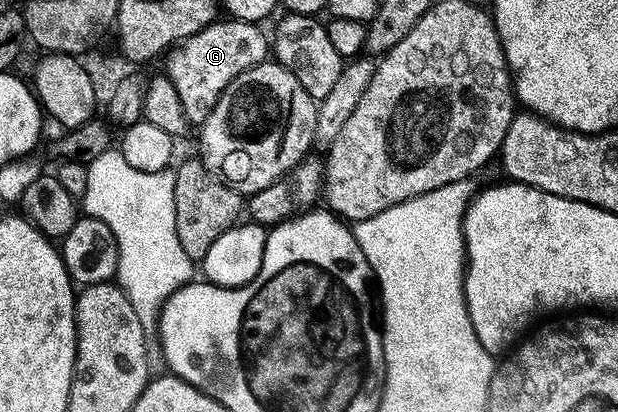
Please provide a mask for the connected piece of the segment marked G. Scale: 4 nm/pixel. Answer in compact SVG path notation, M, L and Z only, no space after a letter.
M219 18L214 24L205 26L205 30L187 40L180 40L170 49L165 74L177 88L181 106L192 125L202 125L203 119L213 110L217 98L221 98L233 78L268 59L269 36L261 29L258 23Z

